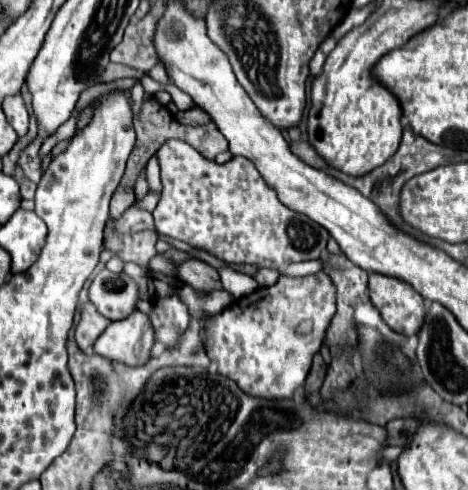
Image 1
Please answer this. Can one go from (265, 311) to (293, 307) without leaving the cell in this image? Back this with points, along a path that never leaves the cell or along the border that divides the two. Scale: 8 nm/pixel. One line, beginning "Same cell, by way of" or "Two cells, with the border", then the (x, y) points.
Same cell, by way of (267, 306), (292, 308)

